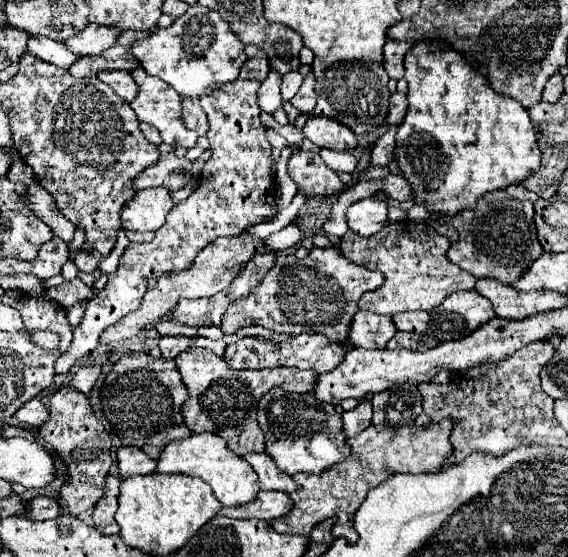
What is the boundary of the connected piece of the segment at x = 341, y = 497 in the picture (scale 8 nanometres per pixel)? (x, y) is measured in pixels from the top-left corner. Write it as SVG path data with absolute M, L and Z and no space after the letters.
M444 418L440 422L432 422L422 428L404 426L394 430L390 426L368 426L364 432L348 440L352 448L352 456L348 460L320 474L297 473L293 476L299 486L294 494L290 494L294 508L290 510L290 514L276 520L276 532L306 536L324 518L338 516L338 524L332 530L334 536L350 538L354 534L352 528L354 514L360 508L362 500L366 498L366 492L398 472L420 474L420 472L434 472L440 466L444 466L446 458L452 454L450 434L452 434L452 418Z

